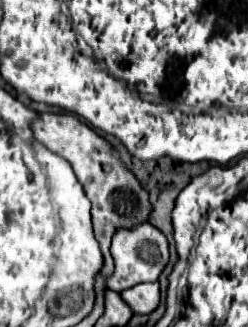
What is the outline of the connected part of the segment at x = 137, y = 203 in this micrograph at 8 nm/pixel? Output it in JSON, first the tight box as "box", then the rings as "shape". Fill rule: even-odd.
{"box":[32,112,150,276],"shape":[[[40,112],[38,118],[32,122],[32,134],[34,140],[44,144],[54,154],[68,160],[76,172],[76,178],[84,186],[84,192],[88,200],[92,202],[92,224],[94,224],[94,236],[100,244],[102,256],[104,256],[104,270],[100,276],[108,276],[114,268],[112,256],[110,256],[110,240],[112,234],[118,228],[130,228],[138,222],[146,222],[150,214],[150,202],[148,194],[142,190],[138,180],[132,172],[124,168],[124,164],[112,156],[110,146],[104,138],[100,138],[94,130],[90,130],[86,124],[82,124],[72,114],[54,114],[54,112]]]}

